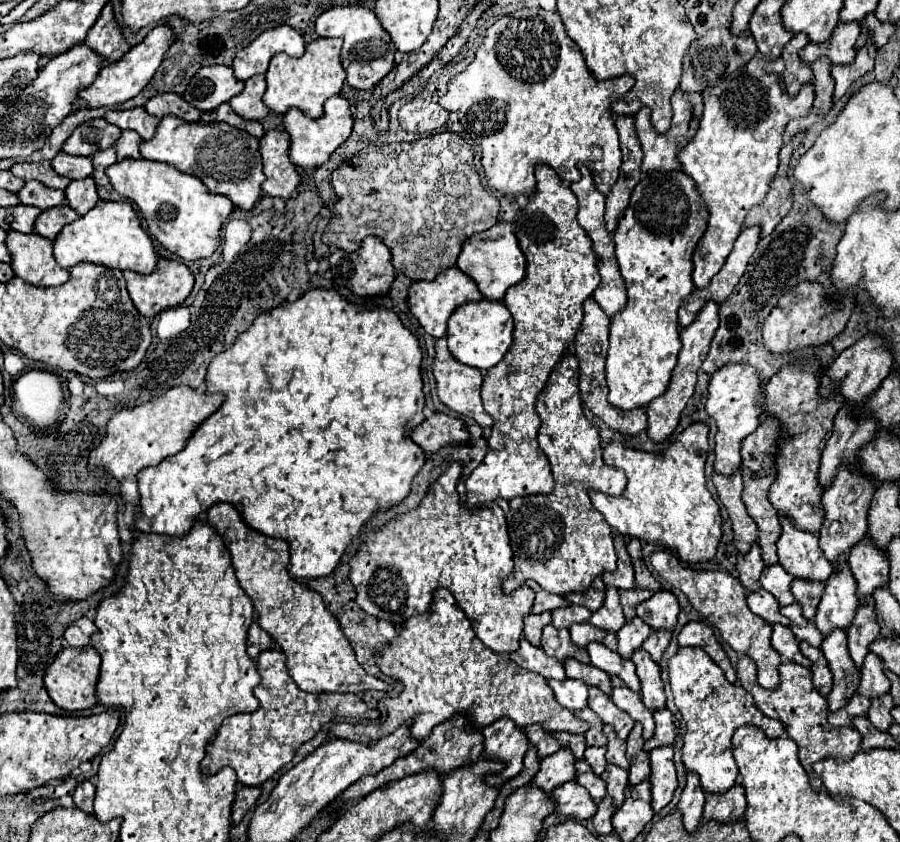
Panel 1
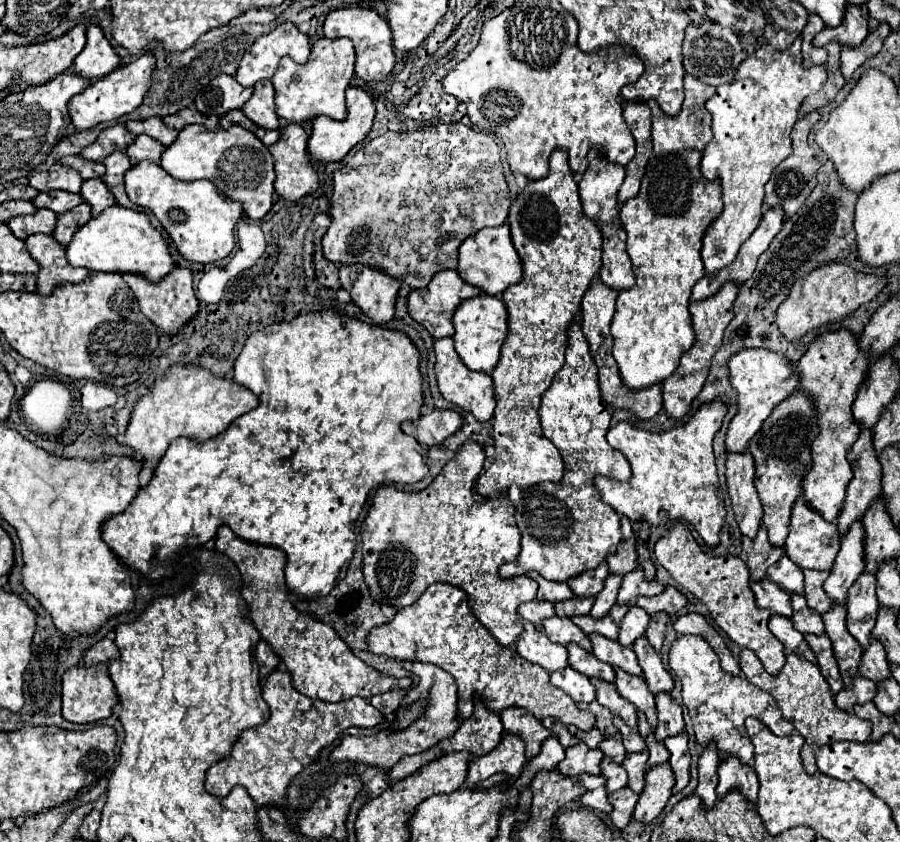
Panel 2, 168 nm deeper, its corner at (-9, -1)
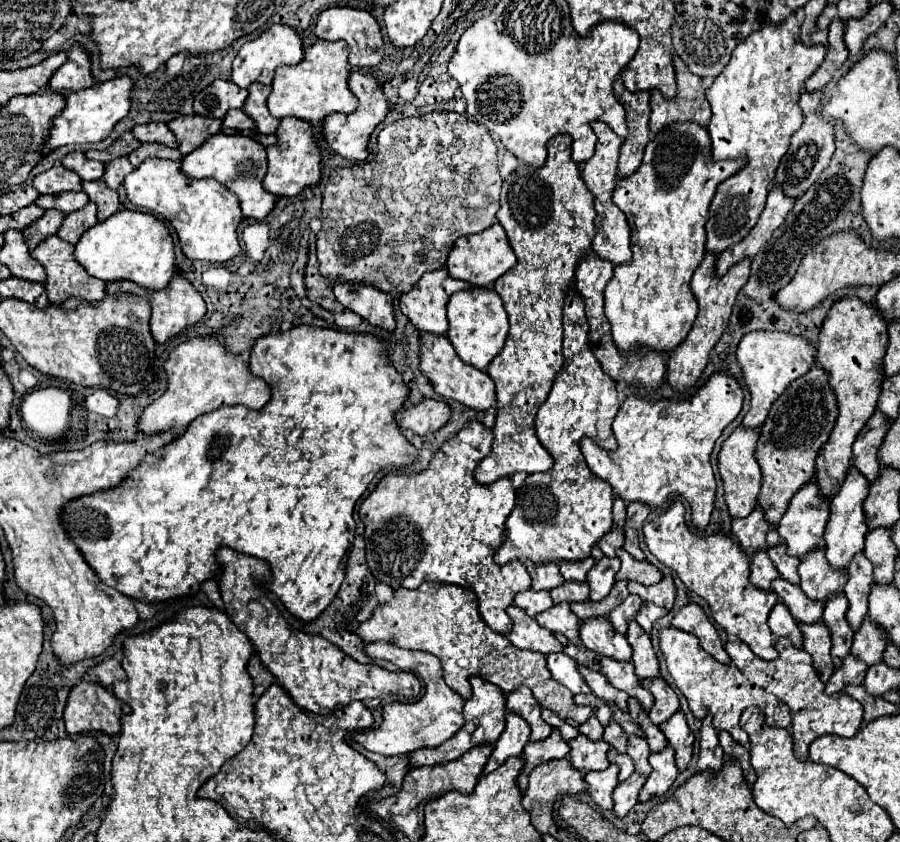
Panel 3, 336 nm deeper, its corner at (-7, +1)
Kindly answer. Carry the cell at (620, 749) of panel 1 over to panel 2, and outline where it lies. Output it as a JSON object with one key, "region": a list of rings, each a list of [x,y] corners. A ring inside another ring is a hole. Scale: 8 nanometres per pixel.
{"region":[[[613,715],[613,723],[615,723],[615,727],[621,731],[621,735],[623,735],[623,745],[625,745],[625,749],[627,749],[629,753],[639,753],[639,751],[645,751],[645,749],[647,749],[647,745],[645,745],[645,741],[643,741],[643,737],[639,735],[637,727],[627,727],[627,723],[625,723],[619,715]]]}

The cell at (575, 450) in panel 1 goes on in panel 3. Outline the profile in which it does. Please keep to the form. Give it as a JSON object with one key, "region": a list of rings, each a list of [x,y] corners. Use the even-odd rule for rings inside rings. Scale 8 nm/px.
{"region":[[[575,289],[567,291],[565,297],[565,307],[563,307],[563,329],[565,329],[565,339],[563,339],[563,367],[559,369],[553,389],[545,403],[539,407],[539,413],[535,417],[535,427],[537,427],[537,437],[543,443],[543,447],[553,455],[555,465],[547,473],[533,473],[527,475],[525,483],[517,489],[517,503],[515,509],[511,511],[505,527],[507,527],[507,539],[501,545],[501,549],[495,553],[495,563],[497,565],[507,565],[509,561],[533,561],[535,565],[545,565],[545,563],[565,563],[565,561],[583,561],[591,555],[591,549],[597,545],[597,541],[613,529],[613,489],[609,483],[603,479],[595,477],[581,453],[581,439],[591,437],[593,443],[597,443],[601,449],[615,451],[617,441],[611,431],[611,423],[619,411],[619,401],[617,401],[617,389],[613,379],[609,379],[597,359],[593,357],[589,345],[587,345],[587,317],[585,317],[585,305],[583,299]]]}

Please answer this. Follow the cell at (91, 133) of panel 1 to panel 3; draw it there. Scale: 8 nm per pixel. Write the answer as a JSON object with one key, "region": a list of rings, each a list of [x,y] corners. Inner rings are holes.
{"region":[[[123,133],[119,139],[113,141],[111,147],[103,149],[103,151],[87,151],[85,155],[89,159],[97,159],[97,161],[103,161],[103,163],[109,163],[117,157],[123,157],[123,155],[129,155],[133,149],[137,149],[141,143],[133,137],[133,133]]]}

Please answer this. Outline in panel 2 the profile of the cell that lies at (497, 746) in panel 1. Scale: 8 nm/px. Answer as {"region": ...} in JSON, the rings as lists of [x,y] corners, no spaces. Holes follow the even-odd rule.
{"region":[[[509,707],[505,711],[501,711],[501,721],[507,733],[515,733],[519,735],[525,745],[527,745],[527,759],[535,757],[541,749],[541,743],[551,735],[551,731],[547,731],[539,719],[535,719],[533,713],[521,709],[521,707]]]}

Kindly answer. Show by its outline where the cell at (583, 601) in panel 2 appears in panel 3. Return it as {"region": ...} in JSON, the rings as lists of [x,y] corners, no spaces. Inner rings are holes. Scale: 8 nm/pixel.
{"region":[[[565,581],[561,587],[551,591],[553,603],[581,603],[589,599],[589,585],[587,583],[569,583]]]}

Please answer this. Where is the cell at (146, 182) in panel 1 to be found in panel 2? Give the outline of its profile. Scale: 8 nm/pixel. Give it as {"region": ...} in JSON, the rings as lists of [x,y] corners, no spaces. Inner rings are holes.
{"region":[[[141,161],[127,171],[125,189],[127,197],[135,205],[149,209],[159,219],[159,223],[169,233],[169,237],[173,239],[173,243],[185,259],[205,265],[225,259],[233,251],[233,229],[237,221],[243,217],[243,207],[241,203],[221,193],[215,183],[177,181],[171,175],[167,175],[167,171],[161,165]]]}

